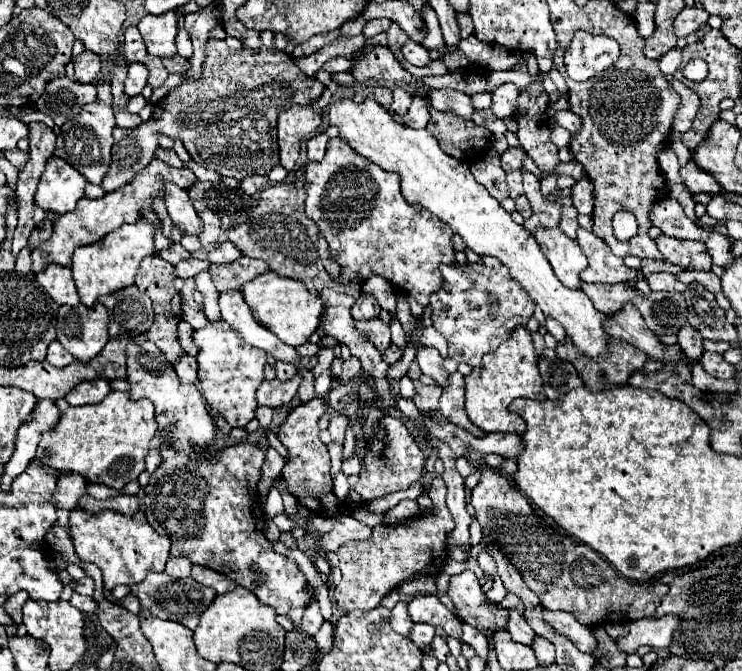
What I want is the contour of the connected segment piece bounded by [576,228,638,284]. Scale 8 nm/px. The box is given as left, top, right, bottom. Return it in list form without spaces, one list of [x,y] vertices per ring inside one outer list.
[[[578,228],[576,242],[580,244],[584,256],[588,258],[586,270],[580,272],[580,280],[584,282],[602,282],[602,284],[632,284],[638,278],[638,270],[628,268],[622,258],[614,256],[610,246],[592,234],[590,230]]]

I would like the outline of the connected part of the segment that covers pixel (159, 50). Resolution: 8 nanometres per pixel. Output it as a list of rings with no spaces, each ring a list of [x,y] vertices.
[[[164,12],[160,16],[146,14],[138,22],[138,30],[146,42],[146,48],[152,56],[174,56],[176,54],[176,34],[178,20],[174,12]]]

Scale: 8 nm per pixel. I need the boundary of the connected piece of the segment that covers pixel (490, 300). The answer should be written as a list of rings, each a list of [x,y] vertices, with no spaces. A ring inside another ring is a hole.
[[[480,258],[478,264],[468,266],[440,266],[444,276],[444,286],[430,296],[432,306],[432,324],[448,340],[448,356],[466,362],[472,368],[480,364],[482,356],[496,350],[518,324],[526,324],[534,312],[534,302],[528,298],[528,292],[510,276],[508,268],[496,258]]]

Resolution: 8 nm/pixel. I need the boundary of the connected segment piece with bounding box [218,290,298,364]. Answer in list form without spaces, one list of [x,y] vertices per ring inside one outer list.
[[[226,290],[226,292],[220,292],[218,296],[218,304],[220,304],[220,312],[222,312],[222,318],[236,328],[236,332],[246,340],[250,342],[252,346],[258,346],[262,348],[264,352],[272,354],[276,360],[282,360],[282,362],[288,362],[288,364],[296,364],[296,358],[298,358],[298,352],[296,348],[284,344],[282,340],[278,340],[268,328],[260,326],[254,316],[252,316],[252,310],[248,308],[248,304],[244,302],[244,296],[240,290]]]

